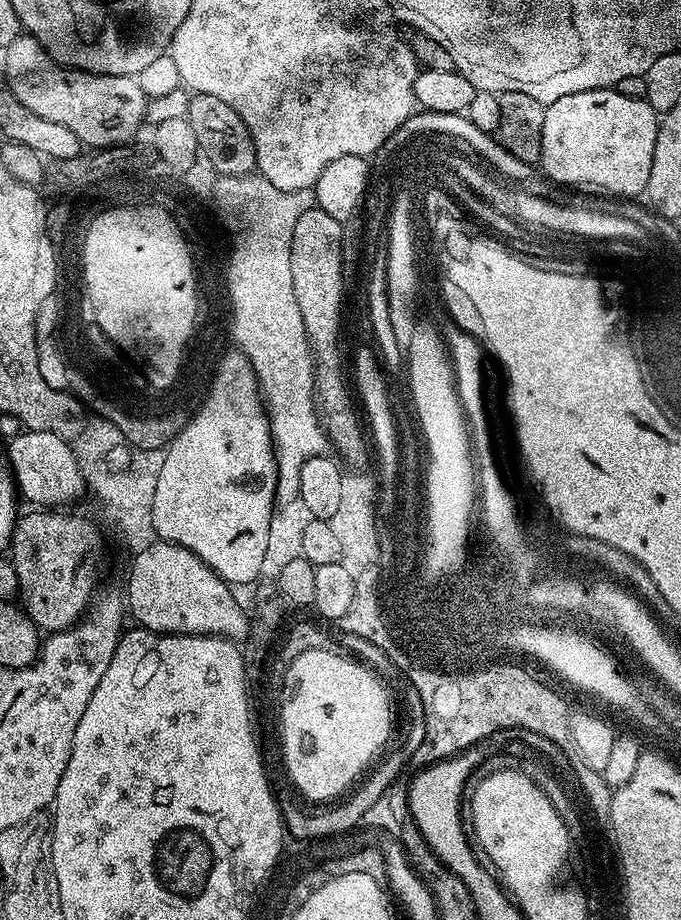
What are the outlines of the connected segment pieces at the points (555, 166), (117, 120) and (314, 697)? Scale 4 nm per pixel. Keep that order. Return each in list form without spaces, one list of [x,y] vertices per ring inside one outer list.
[[[599,88],[598,90],[582,90],[578,94],[566,94],[566,98],[558,98],[558,102],[547,105],[544,110],[542,122],[542,150],[540,151],[539,167],[548,180],[563,186],[584,186],[589,184],[589,189],[603,190],[605,193],[621,198],[636,198],[641,195],[650,182],[650,162],[654,162],[654,142],[658,138],[658,114],[648,105],[645,99],[626,98],[626,94],[618,94],[615,88]]]
[[[21,34],[18,38],[14,38],[14,42],[6,49],[3,49],[4,56],[4,76],[8,79],[6,84],[7,91],[14,94],[14,98],[18,98],[18,102],[22,102],[22,106],[26,106],[26,110],[32,111],[34,114],[39,114],[42,118],[47,118],[49,122],[59,122],[62,126],[70,126],[70,130],[74,130],[74,134],[78,134],[81,145],[87,146],[92,150],[116,148],[120,145],[127,145],[129,142],[135,141],[136,131],[139,128],[145,127],[144,115],[148,109],[148,95],[142,90],[139,79],[134,76],[95,76],[93,72],[82,72],[79,68],[69,68],[60,64],[52,57],[48,51],[40,45],[33,36]]]
[[[322,649],[307,650],[304,654],[299,654],[284,673],[282,687],[284,697],[280,700],[278,713],[278,720],[286,724],[288,764],[296,771],[296,780],[302,781],[305,790],[313,790],[314,794],[323,797],[329,795],[339,797],[347,793],[365,771],[366,760],[371,758],[372,752],[378,751],[380,747],[383,749],[390,740],[389,689],[380,684],[377,673],[371,667],[363,668],[358,661],[347,660],[342,655],[339,651],[327,653]]]

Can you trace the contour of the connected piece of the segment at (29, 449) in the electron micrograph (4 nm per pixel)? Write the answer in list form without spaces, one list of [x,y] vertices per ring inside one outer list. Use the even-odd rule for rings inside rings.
[[[25,429],[14,437],[9,446],[6,459],[12,471],[17,489],[24,497],[42,508],[70,506],[68,504],[86,494],[86,481],[76,463],[71,443],[52,431],[30,431]]]

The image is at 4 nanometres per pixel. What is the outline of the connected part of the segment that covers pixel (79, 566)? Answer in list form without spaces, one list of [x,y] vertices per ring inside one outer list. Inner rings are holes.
[[[32,510],[19,517],[12,534],[10,559],[14,574],[18,574],[19,603],[32,617],[36,627],[45,633],[67,632],[74,624],[81,623],[94,597],[96,583],[100,580],[100,563],[104,560],[104,536],[82,516],[71,516],[68,510]]]

